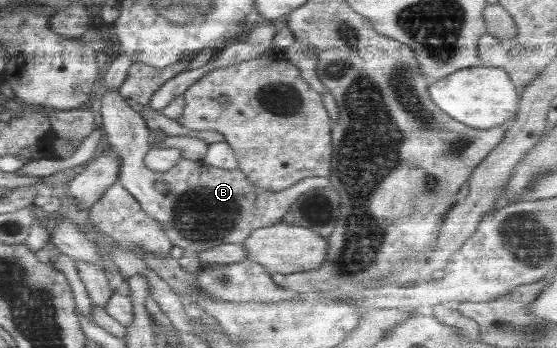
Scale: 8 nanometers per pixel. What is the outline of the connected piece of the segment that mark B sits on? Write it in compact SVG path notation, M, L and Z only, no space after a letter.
M107 90L102 95L101 121L105 130L104 142L120 159L120 170L117 182L121 184L140 203L142 210L161 224L162 230L174 246L183 248L188 253L203 251L224 243L241 243L249 237L255 229L269 227L282 221L282 217L289 211L291 204L303 193L321 187L332 187L332 181L327 177L307 177L281 191L267 191L255 187L246 175L238 168L232 170L221 169L201 160L182 159L168 172L156 172L144 164L145 155L150 151L150 129L140 115L131 109L117 90Z

